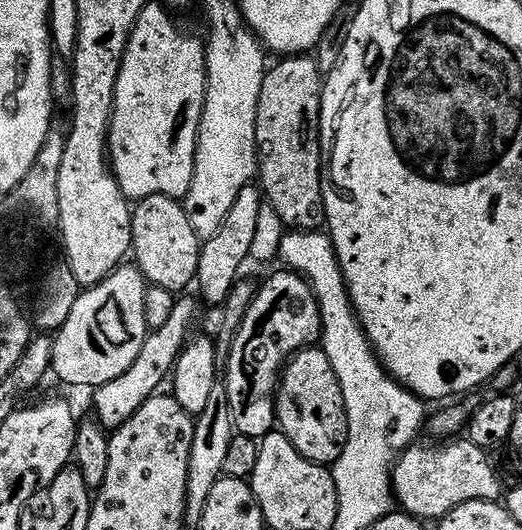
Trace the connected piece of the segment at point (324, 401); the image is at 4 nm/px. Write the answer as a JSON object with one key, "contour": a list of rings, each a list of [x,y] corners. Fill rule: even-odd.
{"contour":[[[306,347],[293,354],[285,362],[277,383],[275,398],[275,425],[285,438],[307,460],[316,465],[332,466],[349,438],[347,431],[347,411],[343,407],[343,391],[339,387],[339,379],[335,375],[335,367],[331,367],[331,359],[327,359],[325,350],[320,347]]]}

